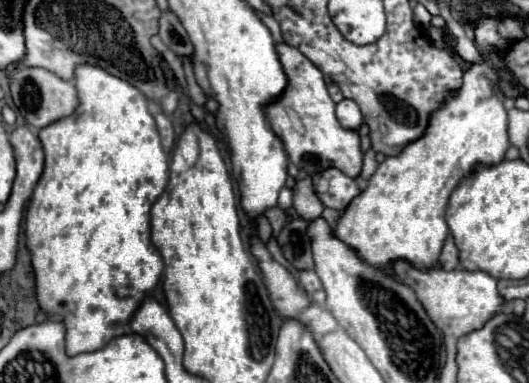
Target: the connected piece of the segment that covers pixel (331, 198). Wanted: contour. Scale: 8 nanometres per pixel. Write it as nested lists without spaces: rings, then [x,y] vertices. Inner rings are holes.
[[[334,167],[312,177],[312,181],[322,205],[334,211],[344,211],[350,205],[350,201],[358,197],[362,191],[354,179],[350,179],[348,175],[344,175]]]

